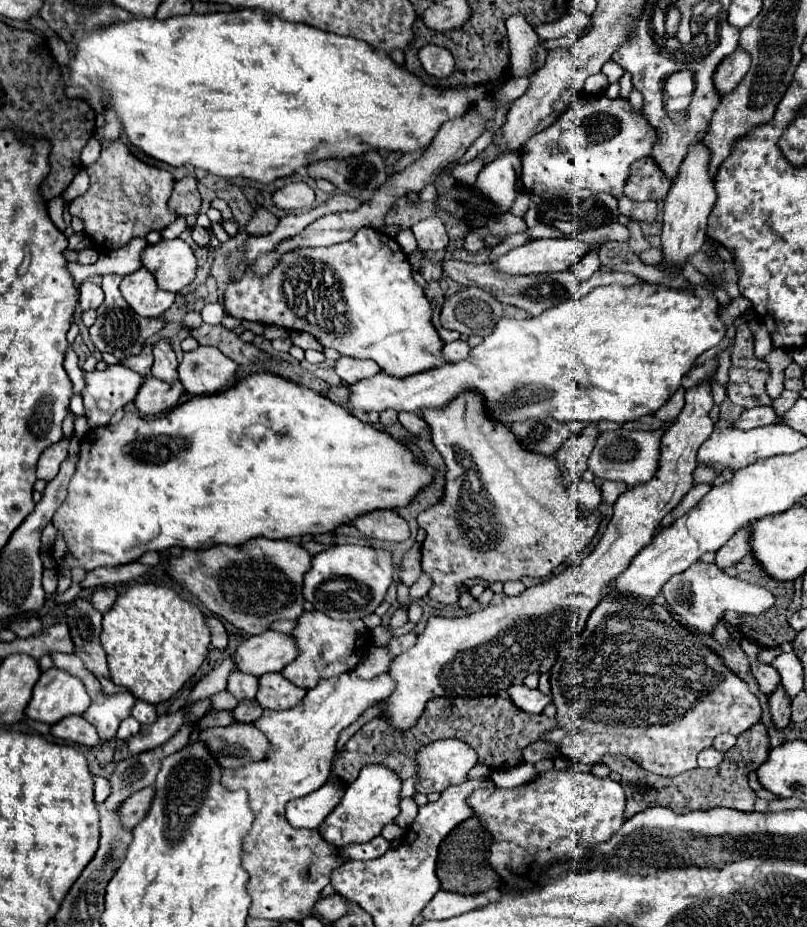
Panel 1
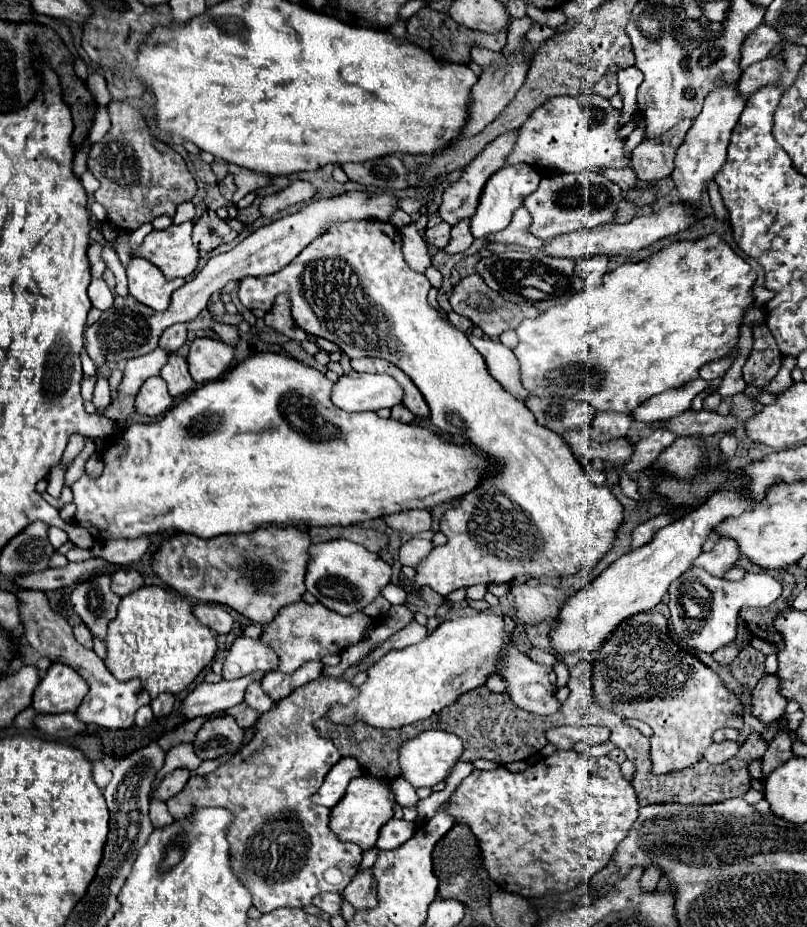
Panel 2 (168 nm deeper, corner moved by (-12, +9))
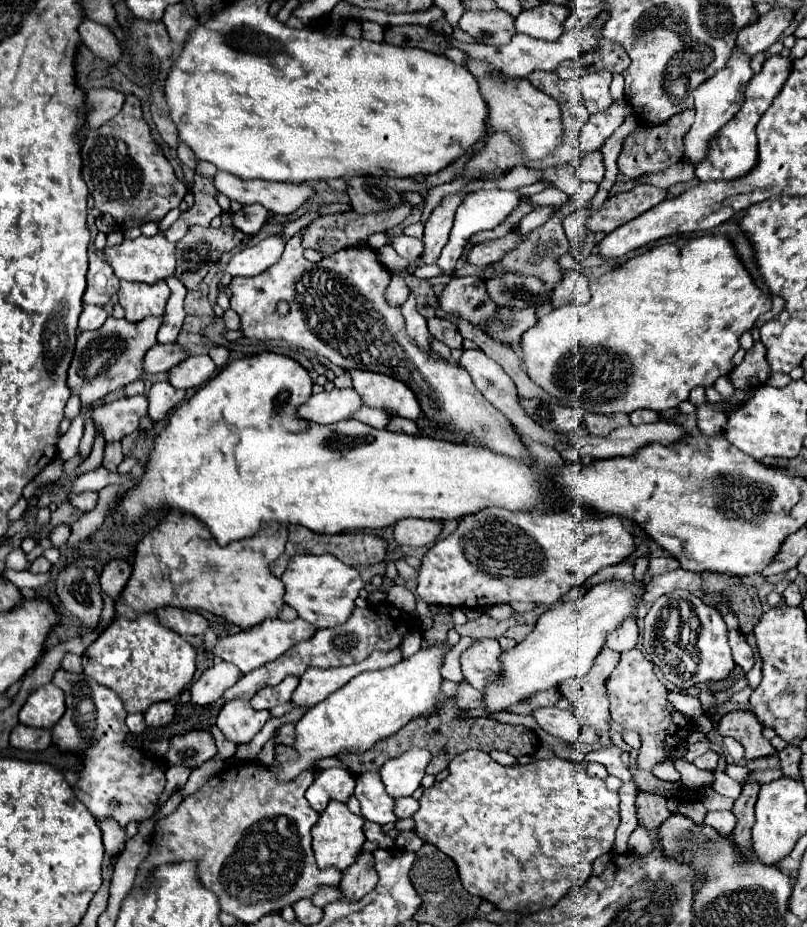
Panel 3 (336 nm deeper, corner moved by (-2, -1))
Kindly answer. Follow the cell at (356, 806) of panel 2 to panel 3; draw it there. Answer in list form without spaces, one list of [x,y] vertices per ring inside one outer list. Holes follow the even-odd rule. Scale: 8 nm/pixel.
[[[330,801],[326,811],[320,815],[318,823],[312,827],[312,851],[314,851],[318,869],[336,867],[336,869],[344,871],[346,867],[350,867],[354,863],[356,855],[360,853],[358,849],[362,849],[362,845],[366,841],[366,837],[362,833],[362,825],[364,825],[364,819],[358,815],[352,815],[344,803]]]

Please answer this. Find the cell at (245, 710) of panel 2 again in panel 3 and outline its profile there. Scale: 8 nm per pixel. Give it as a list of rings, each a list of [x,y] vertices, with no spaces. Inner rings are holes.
[[[216,725],[210,729],[210,733],[212,733],[212,737],[214,737],[214,741],[216,741],[216,747],[218,747],[218,755],[216,755],[216,757],[220,757],[222,761],[224,761],[224,759],[230,759],[230,757],[236,753],[236,745],[230,743],[230,741],[226,741],[224,735],[220,733],[220,729],[216,729]]]

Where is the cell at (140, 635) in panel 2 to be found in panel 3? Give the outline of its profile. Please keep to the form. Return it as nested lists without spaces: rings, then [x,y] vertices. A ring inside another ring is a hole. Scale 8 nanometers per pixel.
[[[140,613],[134,621],[114,617],[110,627],[84,651],[84,673],[98,685],[118,693],[128,713],[144,713],[152,703],[174,699],[196,671],[196,651],[178,633],[158,625],[154,613]]]

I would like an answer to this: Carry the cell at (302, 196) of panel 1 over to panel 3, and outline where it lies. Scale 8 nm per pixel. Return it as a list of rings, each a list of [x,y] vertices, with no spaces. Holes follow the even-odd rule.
[[[242,205],[240,211],[230,211],[232,225],[242,233],[256,235],[268,219],[268,211],[262,205]]]

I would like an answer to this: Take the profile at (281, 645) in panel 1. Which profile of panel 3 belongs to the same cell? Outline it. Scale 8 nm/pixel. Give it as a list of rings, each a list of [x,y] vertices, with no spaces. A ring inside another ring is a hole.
[[[226,661],[208,667],[202,673],[202,677],[190,685],[190,695],[192,695],[190,703],[200,707],[216,703],[222,697],[222,693],[240,679],[240,675],[242,673],[238,671],[238,667]]]

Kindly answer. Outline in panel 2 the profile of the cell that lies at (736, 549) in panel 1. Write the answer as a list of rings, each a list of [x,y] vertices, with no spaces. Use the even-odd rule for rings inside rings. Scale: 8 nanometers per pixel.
[[[720,537],[710,553],[702,553],[694,561],[694,567],[702,567],[716,577],[724,577],[736,565],[738,559],[740,559],[740,549],[736,547],[736,541]]]

